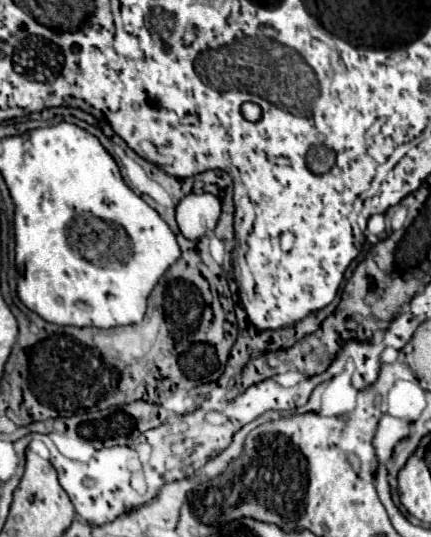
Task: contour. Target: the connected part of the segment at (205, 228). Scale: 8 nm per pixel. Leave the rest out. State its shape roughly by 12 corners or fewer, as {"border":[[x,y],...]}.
{"border":[[211,193],[185,195],[175,209],[185,239],[213,231],[221,203]]}

